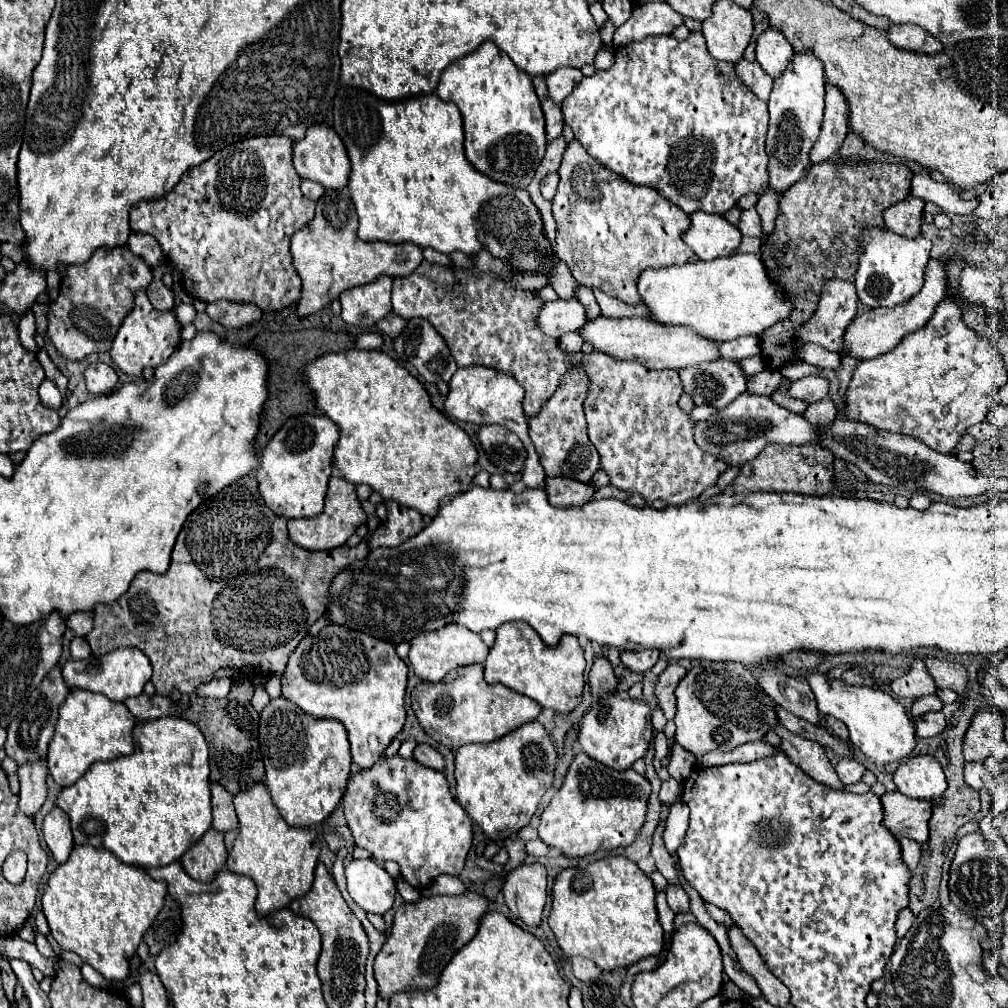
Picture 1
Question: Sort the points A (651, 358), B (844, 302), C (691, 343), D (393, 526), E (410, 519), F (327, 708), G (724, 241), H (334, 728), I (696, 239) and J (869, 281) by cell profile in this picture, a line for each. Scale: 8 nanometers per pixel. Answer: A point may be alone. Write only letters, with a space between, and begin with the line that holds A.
A C
B
D E
F
G I
H
J

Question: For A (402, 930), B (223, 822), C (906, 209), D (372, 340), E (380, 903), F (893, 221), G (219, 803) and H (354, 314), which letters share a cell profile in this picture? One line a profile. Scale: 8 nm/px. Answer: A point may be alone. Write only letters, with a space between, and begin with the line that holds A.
A
B G
C F
D
E
H

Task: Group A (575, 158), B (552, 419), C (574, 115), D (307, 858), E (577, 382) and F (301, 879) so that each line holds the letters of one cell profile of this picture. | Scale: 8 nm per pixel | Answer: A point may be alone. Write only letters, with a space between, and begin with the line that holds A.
A
B E
C
D F

